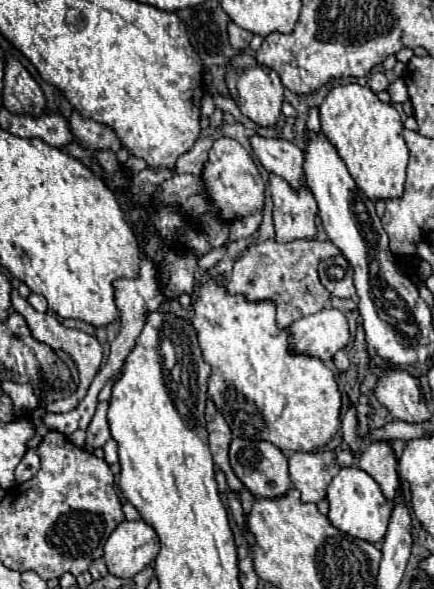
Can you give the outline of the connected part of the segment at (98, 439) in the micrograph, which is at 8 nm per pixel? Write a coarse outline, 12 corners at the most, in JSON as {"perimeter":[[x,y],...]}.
{"perimeter":[[99,403],[87,427],[87,445],[103,447],[111,439],[109,403]]}

